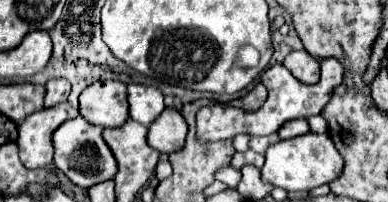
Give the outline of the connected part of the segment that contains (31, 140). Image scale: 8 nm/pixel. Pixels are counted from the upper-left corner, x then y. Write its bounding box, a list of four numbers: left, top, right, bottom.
[16,102,78,170]

